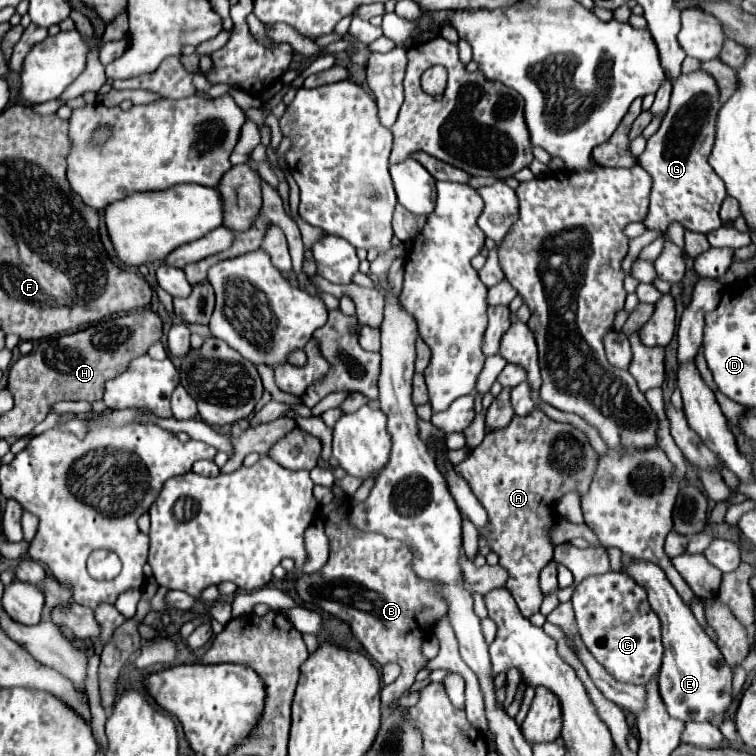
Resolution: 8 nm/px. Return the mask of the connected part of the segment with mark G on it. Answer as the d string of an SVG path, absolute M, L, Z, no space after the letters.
M705 71L669 79L673 85L669 111L655 135L647 139L647 149L639 155L639 165L651 173L651 205L645 217L647 231L665 233L671 223L681 223L689 231L709 233L723 225L719 209L727 197L723 181L709 165L709 155L715 141L715 117L721 107L715 79Z

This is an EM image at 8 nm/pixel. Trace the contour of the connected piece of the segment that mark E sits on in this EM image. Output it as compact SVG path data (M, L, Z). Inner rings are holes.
M625 557L625 573L631 575L649 595L653 611L659 615L663 631L663 667L659 671L659 693L671 717L681 721L707 721L715 713L723 713L731 705L733 673L725 663L715 641L705 633L689 605L679 599L679 593L669 583L663 569L647 559Z

